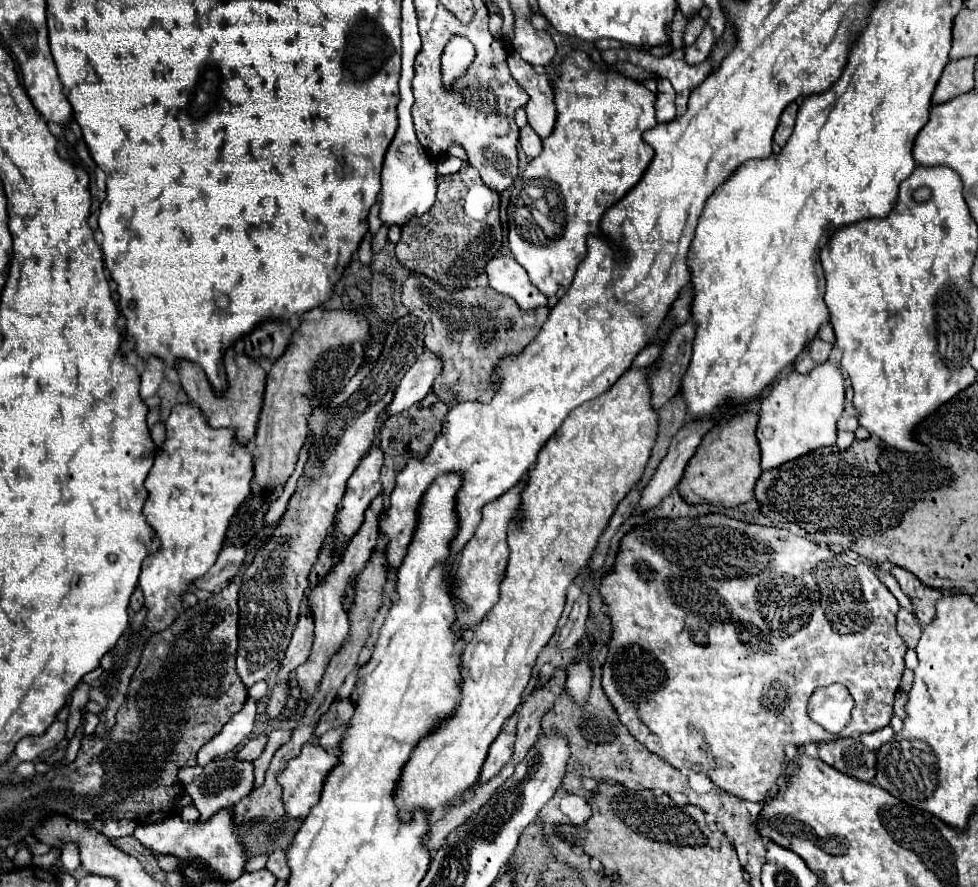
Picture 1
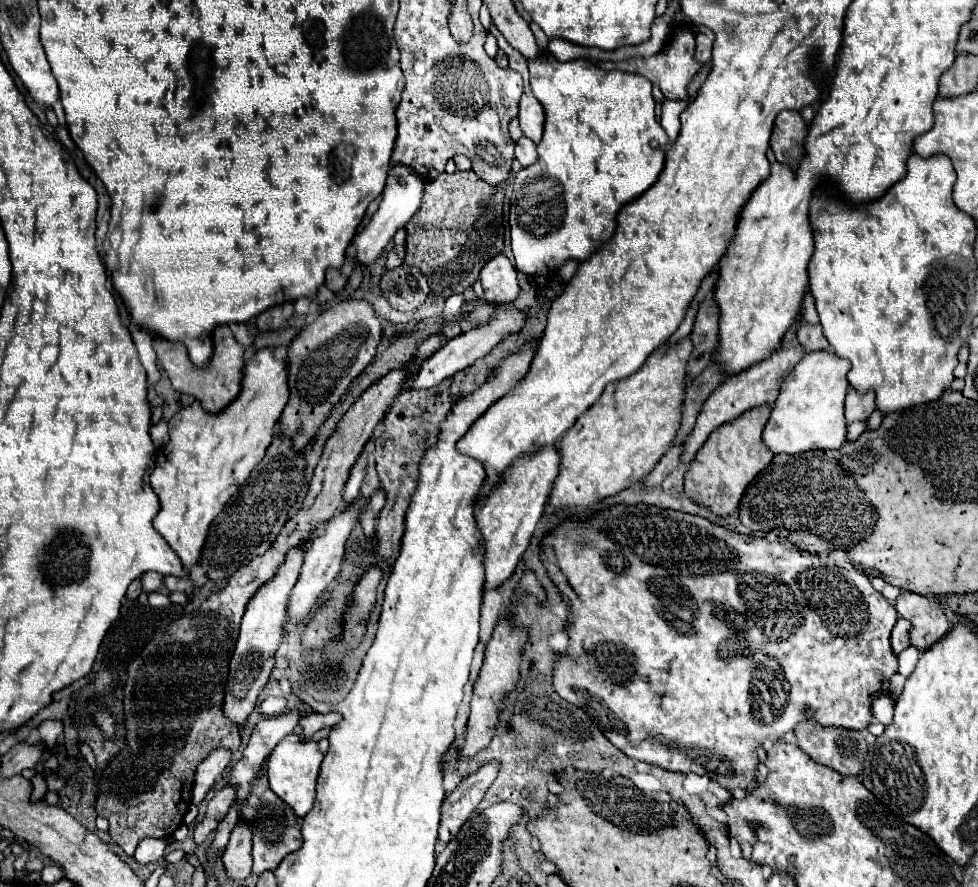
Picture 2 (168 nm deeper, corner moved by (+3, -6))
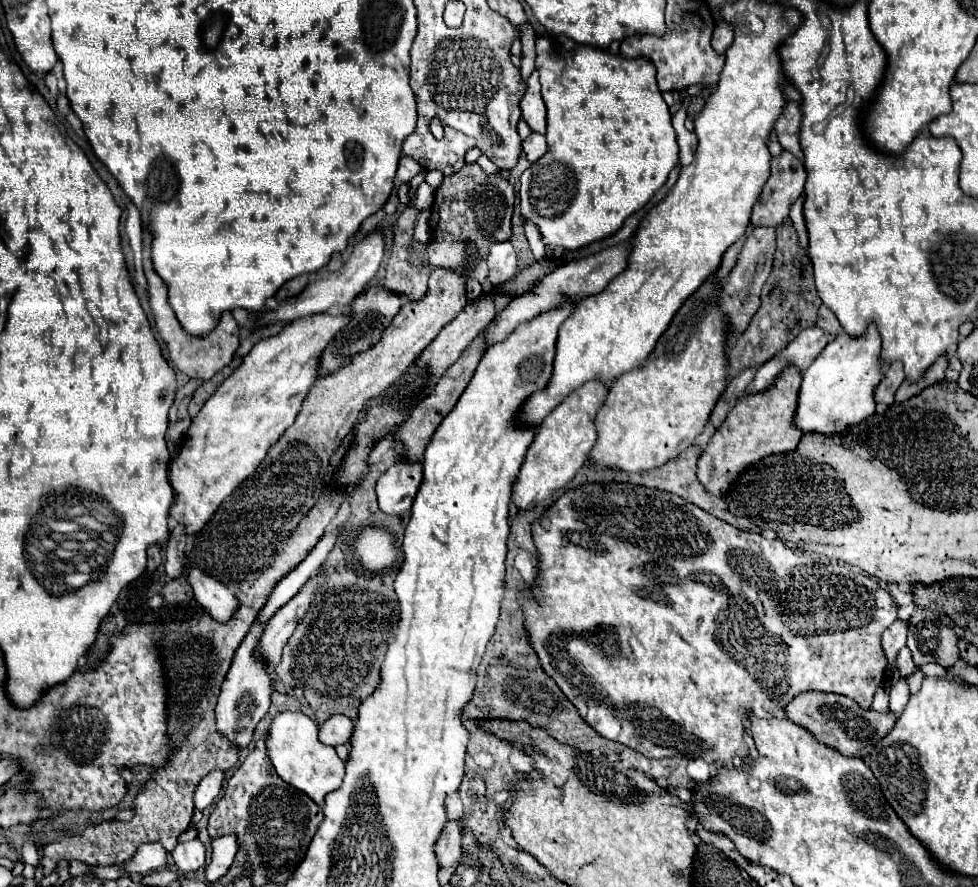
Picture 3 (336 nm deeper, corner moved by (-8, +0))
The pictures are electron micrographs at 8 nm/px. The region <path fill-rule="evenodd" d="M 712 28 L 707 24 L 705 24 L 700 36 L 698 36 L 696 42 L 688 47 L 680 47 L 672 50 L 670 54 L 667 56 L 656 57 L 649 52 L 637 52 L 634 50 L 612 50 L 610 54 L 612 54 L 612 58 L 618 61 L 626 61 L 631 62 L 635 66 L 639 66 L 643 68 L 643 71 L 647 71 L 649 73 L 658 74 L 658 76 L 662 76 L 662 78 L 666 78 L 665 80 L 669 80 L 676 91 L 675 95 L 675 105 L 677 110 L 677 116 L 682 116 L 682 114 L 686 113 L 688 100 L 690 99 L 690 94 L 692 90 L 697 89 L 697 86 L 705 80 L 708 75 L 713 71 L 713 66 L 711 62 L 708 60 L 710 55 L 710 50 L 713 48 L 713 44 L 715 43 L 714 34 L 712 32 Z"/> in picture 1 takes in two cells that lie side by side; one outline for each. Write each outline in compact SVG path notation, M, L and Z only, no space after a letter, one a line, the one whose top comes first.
M705 24L700 36L698 36L696 42L691 46L684 47L685 60L688 64L700 64L708 60L710 50L715 43L714 34L712 28Z
M684 46L672 50L667 56L656 57L649 52L637 52L634 50L612 50L612 58L618 61L631 62L635 66L643 68L643 71L658 74L665 80L669 80L676 91L675 105L677 116L686 113L688 100L692 90L705 80L713 71L709 60L700 64L688 64L685 60Z

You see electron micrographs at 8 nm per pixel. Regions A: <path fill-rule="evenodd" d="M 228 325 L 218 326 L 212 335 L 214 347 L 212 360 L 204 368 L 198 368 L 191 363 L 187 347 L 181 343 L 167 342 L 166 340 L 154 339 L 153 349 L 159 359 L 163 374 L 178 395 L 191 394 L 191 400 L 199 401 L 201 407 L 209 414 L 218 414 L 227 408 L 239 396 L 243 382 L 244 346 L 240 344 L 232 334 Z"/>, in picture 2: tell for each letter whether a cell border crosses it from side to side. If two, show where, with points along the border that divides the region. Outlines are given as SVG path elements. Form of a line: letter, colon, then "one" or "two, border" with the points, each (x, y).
A: one

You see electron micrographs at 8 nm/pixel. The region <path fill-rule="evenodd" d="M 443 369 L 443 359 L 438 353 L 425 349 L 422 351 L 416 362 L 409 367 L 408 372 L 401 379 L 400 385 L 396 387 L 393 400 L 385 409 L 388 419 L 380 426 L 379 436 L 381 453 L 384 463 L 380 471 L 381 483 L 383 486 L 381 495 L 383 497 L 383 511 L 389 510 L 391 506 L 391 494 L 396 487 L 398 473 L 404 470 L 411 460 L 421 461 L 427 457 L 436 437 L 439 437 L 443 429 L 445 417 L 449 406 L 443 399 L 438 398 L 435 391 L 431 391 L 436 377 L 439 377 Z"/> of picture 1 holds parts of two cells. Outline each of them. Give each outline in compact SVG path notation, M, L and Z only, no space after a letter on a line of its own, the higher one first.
M425 349L416 362L409 367L408 372L396 387L393 400L385 409L386 414L400 414L400 411L408 410L416 402L422 401L431 391L436 377L439 377L443 369L443 359L438 353Z
M428 391L427 396L422 401L416 402L408 410L400 411L400 414L389 416L380 426L381 435L378 447L381 448L384 458L380 471L384 512L389 510L389 506L391 506L391 494L396 487L398 473L404 470L409 461L421 461L421 458L427 457L433 442L436 441L436 437L439 437L440 431L443 429L448 411L447 403L438 398L435 391Z

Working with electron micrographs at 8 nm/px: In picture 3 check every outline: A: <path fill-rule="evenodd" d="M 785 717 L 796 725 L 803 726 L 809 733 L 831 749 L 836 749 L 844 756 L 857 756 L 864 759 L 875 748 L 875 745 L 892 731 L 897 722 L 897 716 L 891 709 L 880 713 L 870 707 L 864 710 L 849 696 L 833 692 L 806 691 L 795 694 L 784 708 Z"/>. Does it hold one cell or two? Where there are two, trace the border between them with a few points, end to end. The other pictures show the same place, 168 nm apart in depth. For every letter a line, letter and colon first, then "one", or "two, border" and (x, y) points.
A: one

